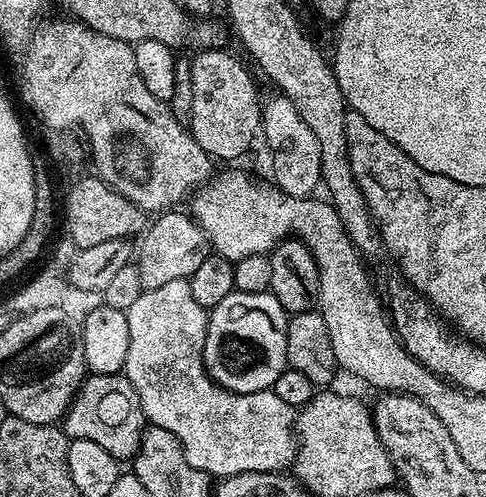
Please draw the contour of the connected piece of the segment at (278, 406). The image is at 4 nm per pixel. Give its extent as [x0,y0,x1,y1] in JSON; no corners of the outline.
[123,279,297,478]

